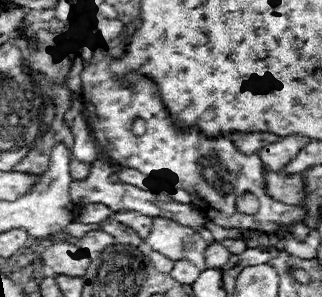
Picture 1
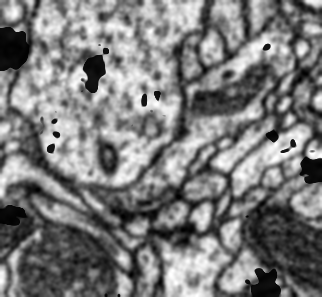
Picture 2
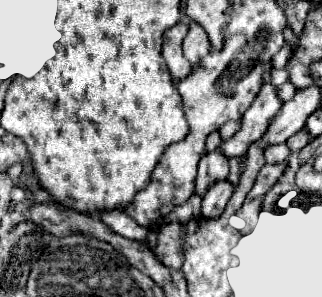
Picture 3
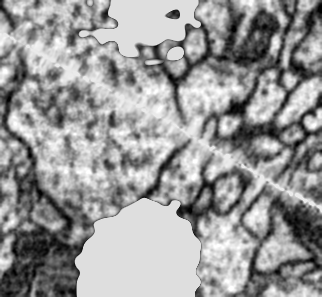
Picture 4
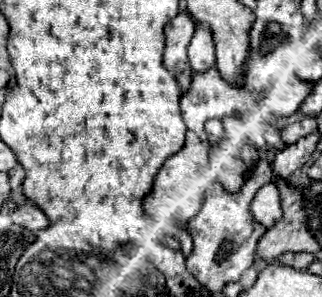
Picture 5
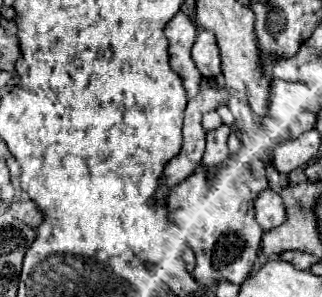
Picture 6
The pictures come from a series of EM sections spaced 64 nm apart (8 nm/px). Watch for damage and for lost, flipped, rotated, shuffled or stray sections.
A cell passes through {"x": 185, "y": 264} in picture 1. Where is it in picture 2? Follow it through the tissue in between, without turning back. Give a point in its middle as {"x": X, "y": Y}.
{"x": 293, "y": 167}

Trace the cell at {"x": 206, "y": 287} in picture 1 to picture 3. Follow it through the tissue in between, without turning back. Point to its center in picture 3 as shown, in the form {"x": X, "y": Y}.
{"x": 319, "y": 123}

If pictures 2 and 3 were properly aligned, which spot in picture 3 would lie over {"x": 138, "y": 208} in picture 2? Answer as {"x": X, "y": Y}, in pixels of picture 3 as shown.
{"x": 149, "y": 211}

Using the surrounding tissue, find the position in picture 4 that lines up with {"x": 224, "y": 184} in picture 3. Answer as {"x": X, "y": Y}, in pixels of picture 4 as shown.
{"x": 230, "y": 187}

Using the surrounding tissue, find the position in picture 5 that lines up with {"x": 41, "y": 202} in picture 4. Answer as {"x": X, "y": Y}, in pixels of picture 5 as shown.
{"x": 31, "y": 207}

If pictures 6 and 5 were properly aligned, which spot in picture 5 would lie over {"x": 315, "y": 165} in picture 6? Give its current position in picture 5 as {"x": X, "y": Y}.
{"x": 320, "y": 163}

